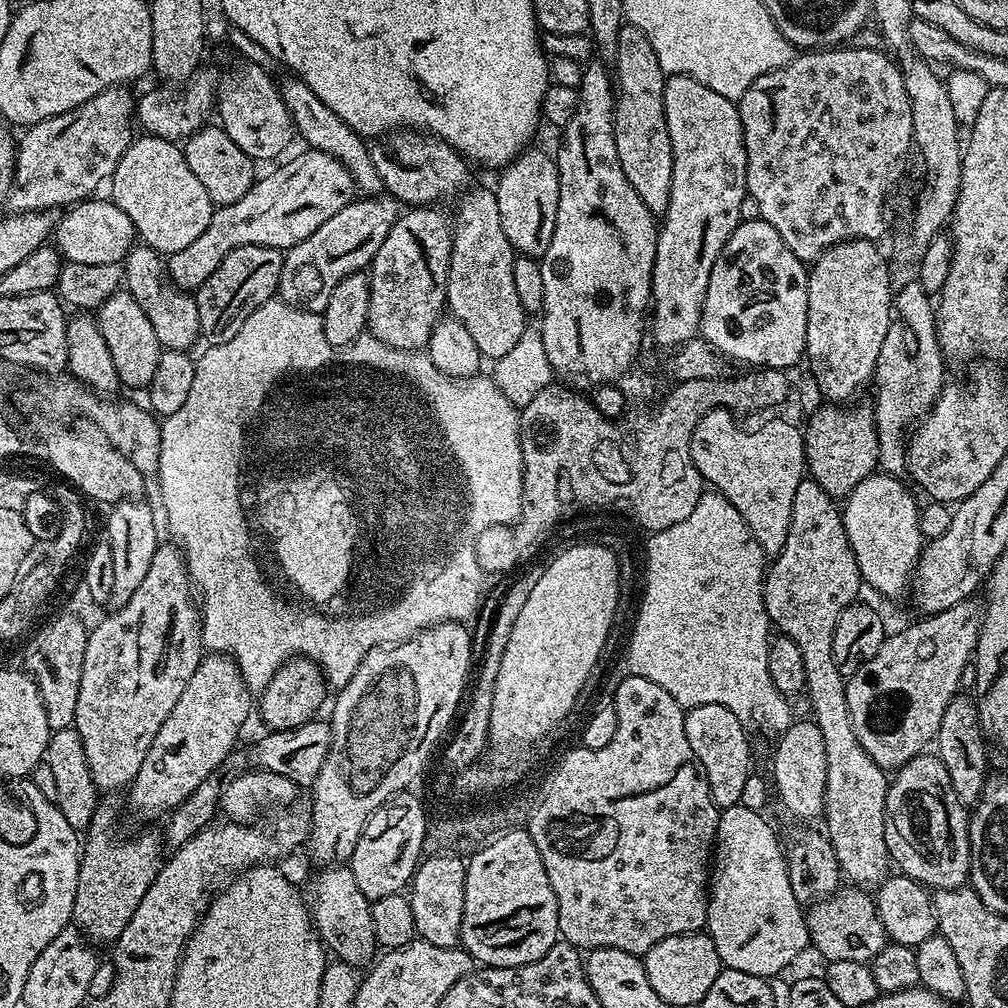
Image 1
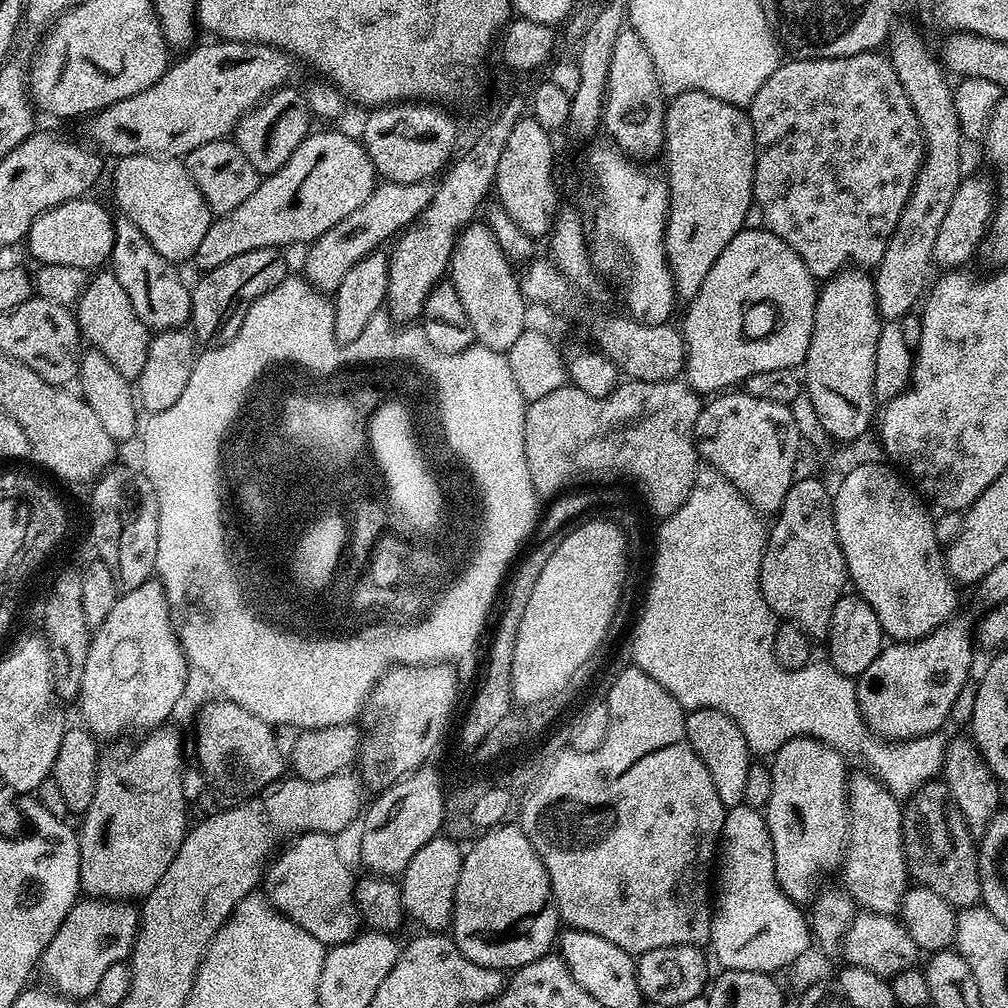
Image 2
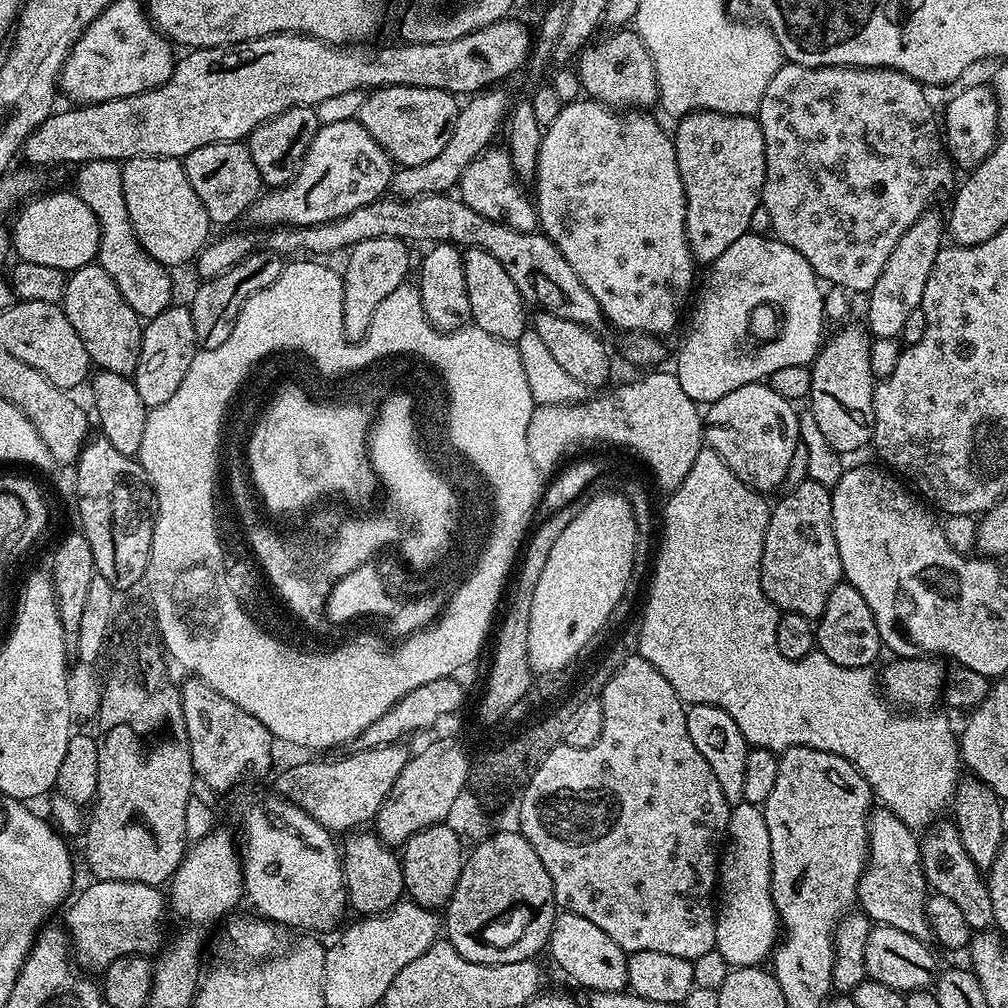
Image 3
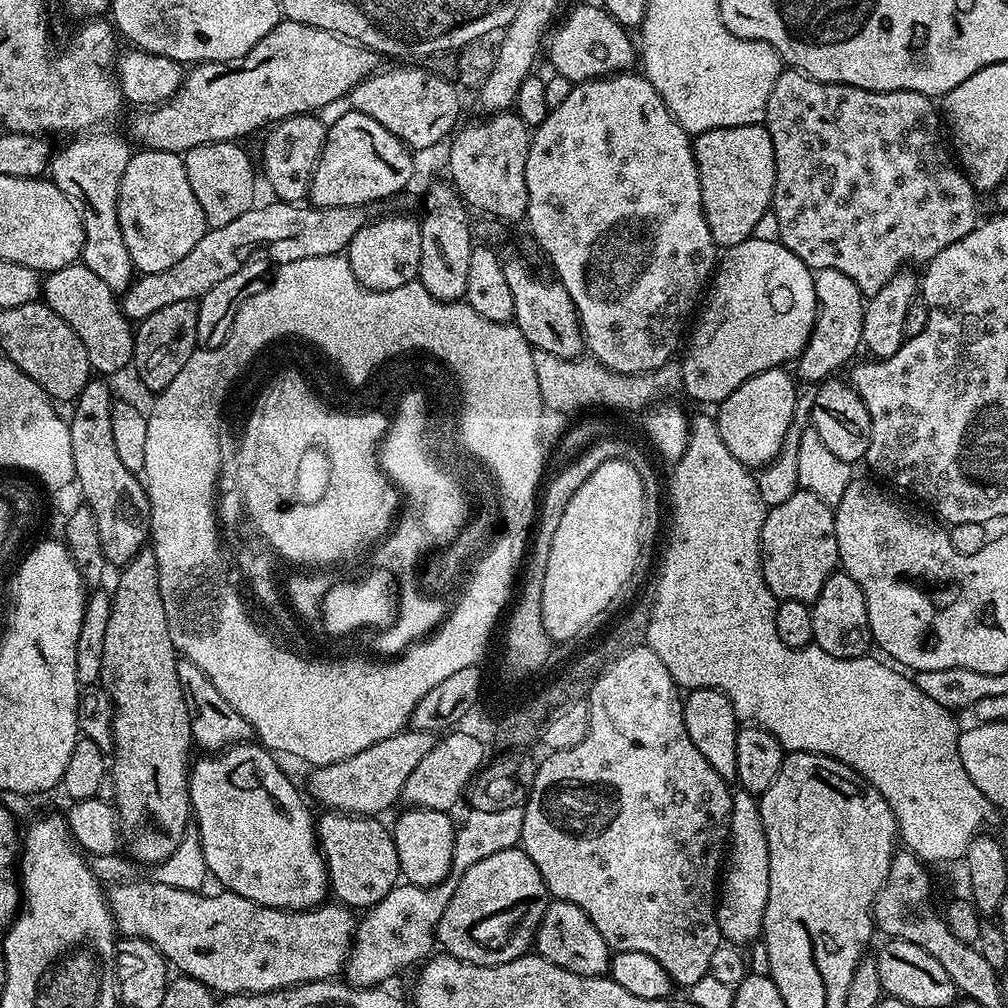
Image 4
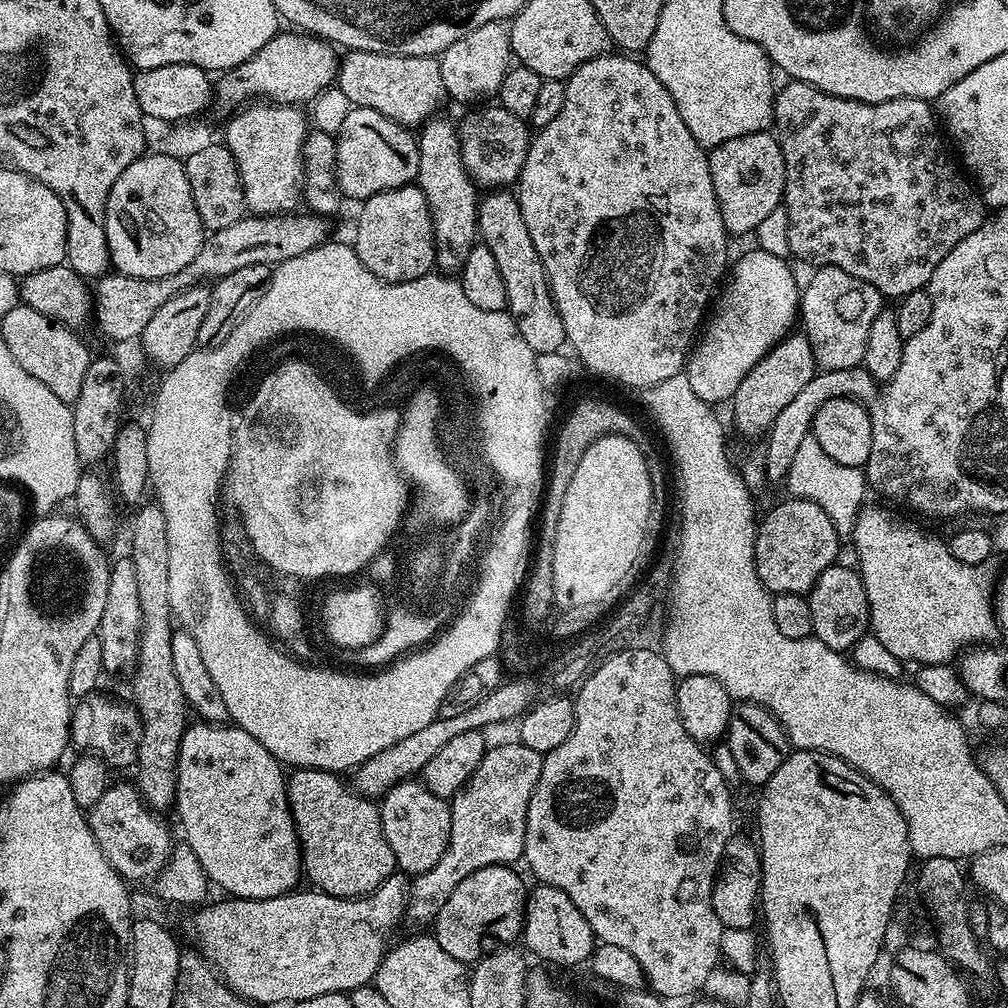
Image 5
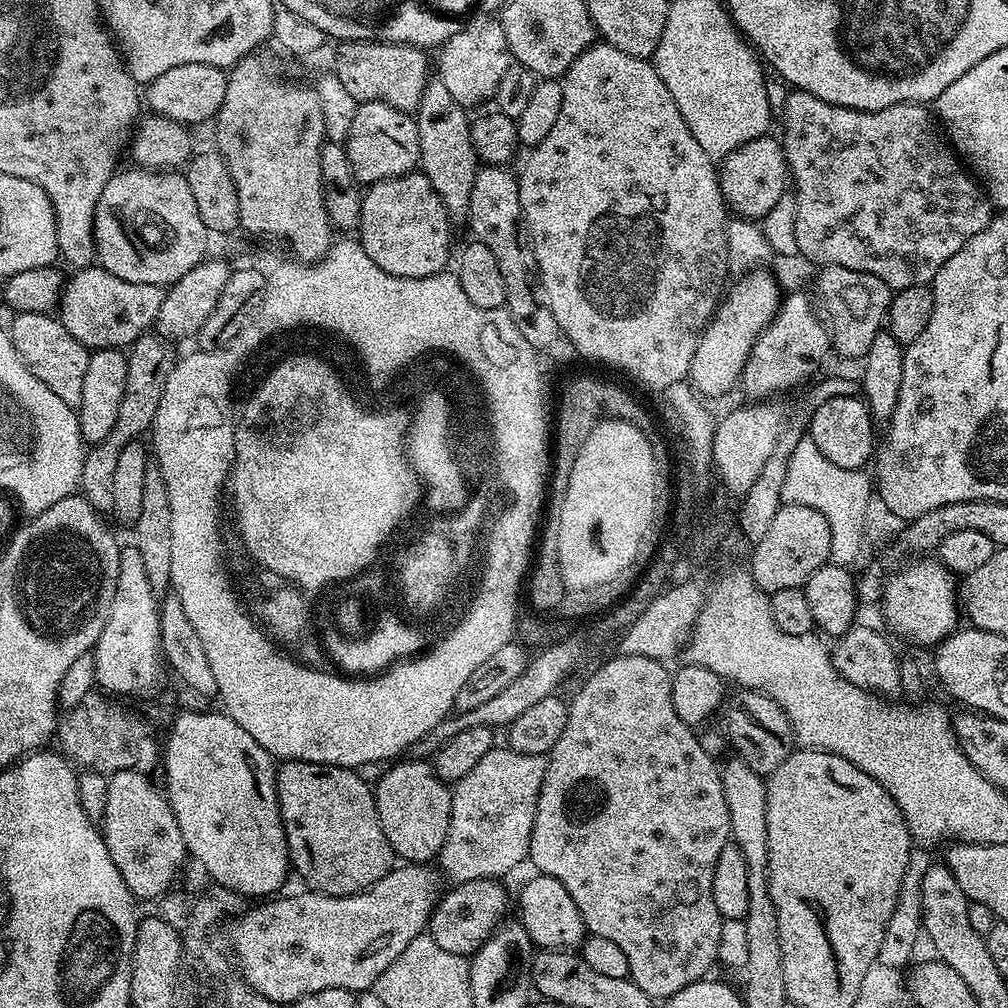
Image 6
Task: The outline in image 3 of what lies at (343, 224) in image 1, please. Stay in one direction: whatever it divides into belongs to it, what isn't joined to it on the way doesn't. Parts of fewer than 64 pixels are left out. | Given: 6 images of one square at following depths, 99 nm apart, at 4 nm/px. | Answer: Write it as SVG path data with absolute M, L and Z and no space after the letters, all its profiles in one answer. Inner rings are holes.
M492 86L479 94L473 95L469 99L472 101L461 107L458 122L454 126L454 134L450 134L450 142L446 142L442 154L438 154L438 158L430 158L430 162L426 162L422 166L397 167L392 174L391 191L393 193L396 191L397 197L411 198L413 196L429 196L435 192L444 194L455 189L460 183L461 174L472 165L472 161L481 152L489 147L492 142L490 140L499 128L501 131L502 125L509 115L510 103L508 104L508 96L502 89L503 87L500 86Z

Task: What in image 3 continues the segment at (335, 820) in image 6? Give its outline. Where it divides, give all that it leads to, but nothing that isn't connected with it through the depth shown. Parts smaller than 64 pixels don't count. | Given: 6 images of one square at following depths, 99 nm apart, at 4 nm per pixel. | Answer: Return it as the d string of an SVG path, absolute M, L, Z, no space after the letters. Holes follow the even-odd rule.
M360 830L349 835L342 844L344 861L344 885L348 888L348 902L351 911L361 917L379 916L399 904L405 895L404 869L399 855L396 856L389 845L384 844L379 836L368 830Z

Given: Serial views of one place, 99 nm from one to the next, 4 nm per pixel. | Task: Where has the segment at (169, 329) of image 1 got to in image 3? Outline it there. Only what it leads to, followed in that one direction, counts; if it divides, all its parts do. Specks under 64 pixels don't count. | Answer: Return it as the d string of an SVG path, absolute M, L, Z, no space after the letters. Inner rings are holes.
M89 160L75 169L76 195L94 210L94 218L100 223L100 255L98 262L118 286L122 298L130 302L136 315L145 321L154 319L173 303L172 276L165 265L160 264L138 242L130 214L126 210L126 198L122 190L121 165L115 160Z

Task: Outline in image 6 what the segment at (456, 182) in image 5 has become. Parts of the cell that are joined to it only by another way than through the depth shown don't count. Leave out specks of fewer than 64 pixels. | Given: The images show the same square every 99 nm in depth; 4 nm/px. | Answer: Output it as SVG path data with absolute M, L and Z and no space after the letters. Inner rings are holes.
M439 78L429 79L414 113L420 143L419 171L430 178L430 186L434 186L434 190L442 198L449 217L460 222L467 221L470 190L474 190L474 178L478 171L472 126L467 114L466 108L454 100Z

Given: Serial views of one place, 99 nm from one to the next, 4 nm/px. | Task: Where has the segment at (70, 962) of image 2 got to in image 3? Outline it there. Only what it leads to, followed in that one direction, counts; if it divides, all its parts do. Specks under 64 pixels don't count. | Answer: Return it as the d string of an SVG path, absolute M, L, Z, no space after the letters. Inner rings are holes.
M93 879L91 883L89 888L77 891L76 901L74 896L67 905L66 935L75 963L81 969L103 970L123 956L155 953L162 944L160 919L164 912L166 916L165 893L157 885L142 882Z

